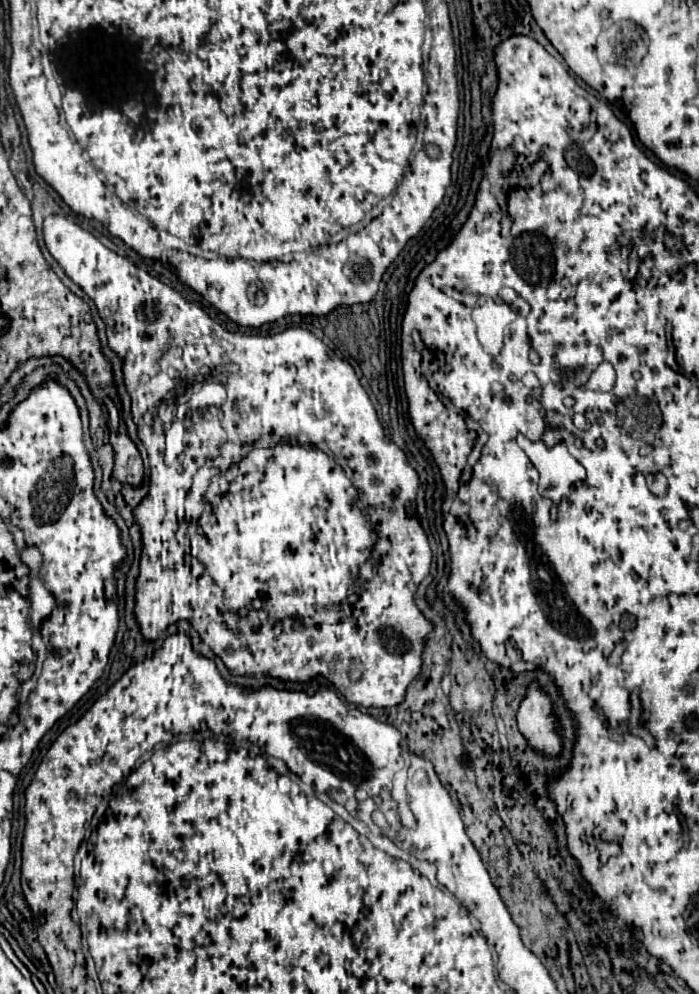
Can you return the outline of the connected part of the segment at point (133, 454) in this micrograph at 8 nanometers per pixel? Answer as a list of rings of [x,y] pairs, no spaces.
[[[123,431],[118,434],[110,433],[109,439],[115,449],[113,477],[121,481],[123,485],[141,487],[145,479],[145,471],[143,471],[143,459],[141,459],[137,445]]]

